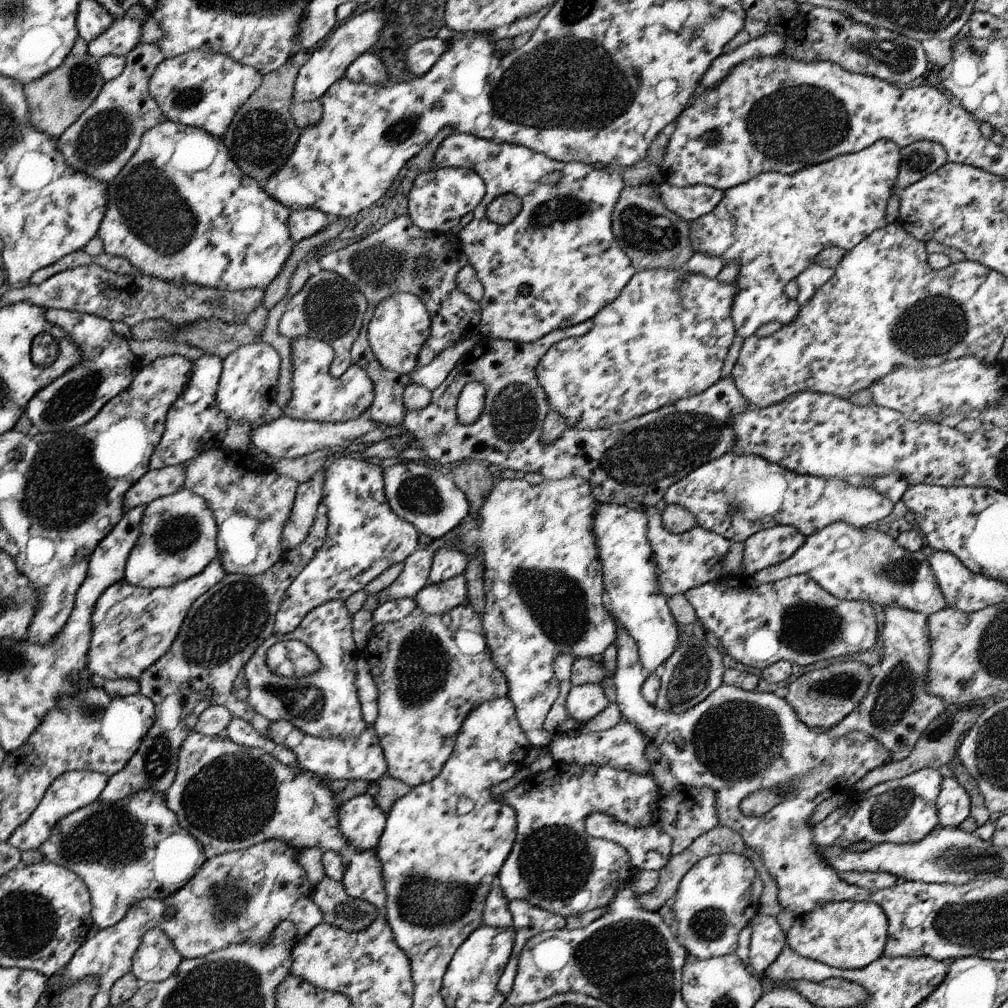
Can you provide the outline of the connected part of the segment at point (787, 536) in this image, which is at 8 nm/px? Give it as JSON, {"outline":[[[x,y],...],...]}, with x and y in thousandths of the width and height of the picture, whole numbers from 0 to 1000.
{"outline":[[[784,521],[756,525],[739,536],[737,561],[739,573],[759,563],[782,556],[798,539],[800,533]]]}

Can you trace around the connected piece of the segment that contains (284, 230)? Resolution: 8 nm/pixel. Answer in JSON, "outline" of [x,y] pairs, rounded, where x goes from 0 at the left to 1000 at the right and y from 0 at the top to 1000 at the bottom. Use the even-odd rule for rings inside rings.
{"outline":[[[165,118],[161,119],[142,135],[138,149],[131,154],[122,169],[110,179],[106,185],[106,189],[106,210],[103,213],[102,222],[98,226],[97,232],[97,236],[102,240],[103,251],[124,256],[139,271],[157,275],[162,279],[198,283],[202,286],[226,290],[246,287],[263,288],[264,285],[272,280],[278,269],[284,265],[285,258],[288,257],[295,241],[289,234],[288,223],[286,222],[286,215],[290,210],[289,206],[284,206],[270,196],[253,177],[246,175],[237,166],[237,162],[229,155],[228,148],[222,143],[219,136],[213,136],[201,127],[187,125]]]}

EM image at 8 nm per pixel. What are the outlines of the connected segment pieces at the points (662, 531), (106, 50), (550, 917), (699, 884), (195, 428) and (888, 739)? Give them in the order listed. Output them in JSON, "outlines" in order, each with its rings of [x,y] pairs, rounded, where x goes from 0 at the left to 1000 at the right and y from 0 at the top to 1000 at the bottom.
{"outlines":[[[[650,502],[642,504],[641,510],[643,536],[651,559],[652,580],[661,593],[678,590],[717,570],[717,558],[726,539],[721,534],[692,521],[685,527],[671,530],[658,521],[656,508]]],[[[124,16],[113,19],[114,22],[105,32],[102,32],[102,35],[86,43],[90,55],[95,57],[96,60],[105,55],[121,55],[125,57],[139,43],[143,22]]],[[[509,893],[505,895],[508,919],[511,923],[512,944],[518,944],[524,933],[537,925],[562,921],[562,911],[545,906],[543,903],[527,898],[524,894]]],[[[732,846],[702,848],[675,874],[668,893],[671,929],[682,942],[681,953],[728,945],[733,927],[753,907],[756,873],[744,851]]],[[[203,351],[190,359],[193,368],[185,388],[175,396],[167,408],[167,433],[163,433],[163,437],[159,436],[159,444],[154,444],[155,452],[150,452],[151,465],[185,461],[202,447],[218,444],[228,424],[227,413],[220,409],[216,402],[217,377],[221,369],[220,356]]],[[[883,600],[876,601],[876,605],[878,613],[874,633],[877,649],[868,663],[871,670],[865,674],[852,699],[821,726],[827,732],[845,725],[858,726],[870,732],[885,747],[884,754],[896,755],[904,749],[907,738],[924,714],[938,706],[940,699],[918,683],[924,646],[921,611]]]]}

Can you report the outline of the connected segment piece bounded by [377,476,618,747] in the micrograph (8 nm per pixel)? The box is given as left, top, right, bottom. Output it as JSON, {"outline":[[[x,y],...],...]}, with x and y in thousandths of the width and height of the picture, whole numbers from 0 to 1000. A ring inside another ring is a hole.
{"outline":[[[577,473],[540,477],[528,481],[521,475],[493,475],[491,482],[476,503],[474,516],[463,523],[452,523],[439,533],[413,545],[403,556],[395,573],[375,589],[375,601],[379,598],[412,592],[424,581],[425,567],[434,546],[445,539],[458,539],[468,554],[474,548],[479,556],[479,580],[481,604],[478,609],[479,624],[492,661],[500,667],[506,679],[503,691],[511,698],[511,707],[528,740],[542,741],[548,732],[540,724],[544,705],[555,692],[555,676],[551,671],[550,657],[554,651],[565,648],[571,654],[598,649],[613,631],[609,611],[601,601],[601,581],[598,579],[598,561],[589,528],[590,510],[594,498],[587,490],[586,480]]]}

